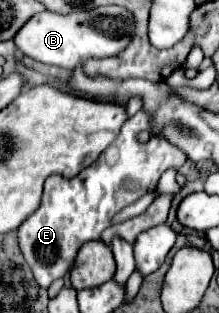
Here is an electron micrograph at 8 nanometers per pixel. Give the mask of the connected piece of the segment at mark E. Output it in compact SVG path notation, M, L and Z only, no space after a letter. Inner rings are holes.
M143 110L137 112L121 126L119 136L91 166L73 178L51 174L45 180L39 208L17 228L23 258L43 288L69 272L83 242L99 240L103 230L111 226L111 220L117 212L139 200L143 194L153 192L167 168L179 170L187 160L181 148L169 144L161 136L151 136L149 142L141 144L137 140L137 134L141 130L147 130L149 124L149 114Z

